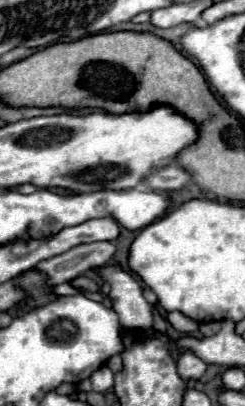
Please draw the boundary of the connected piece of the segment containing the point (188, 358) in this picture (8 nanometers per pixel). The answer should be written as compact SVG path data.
M183 352L179 362L177 362L177 374L187 382L187 380L199 380L207 370L207 364L201 362L197 356L189 354L189 352Z

